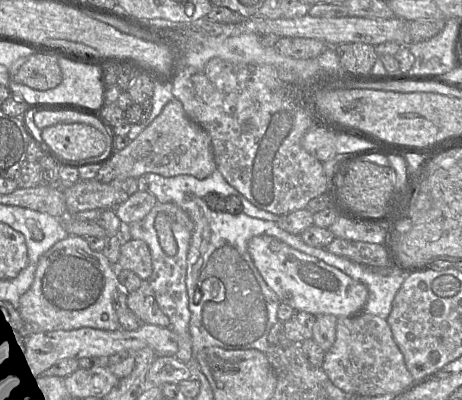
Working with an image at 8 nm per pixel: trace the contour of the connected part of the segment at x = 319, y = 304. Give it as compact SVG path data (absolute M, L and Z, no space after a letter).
M254 236L248 241L248 252L262 278L279 300L296 311L315 316L332 314L339 318L363 311L367 303L368 289L363 283L322 260L292 248L278 238Z

